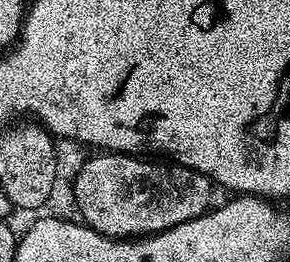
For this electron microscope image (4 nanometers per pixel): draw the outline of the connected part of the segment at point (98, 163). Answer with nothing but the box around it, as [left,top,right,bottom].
[73,152,215,238]

